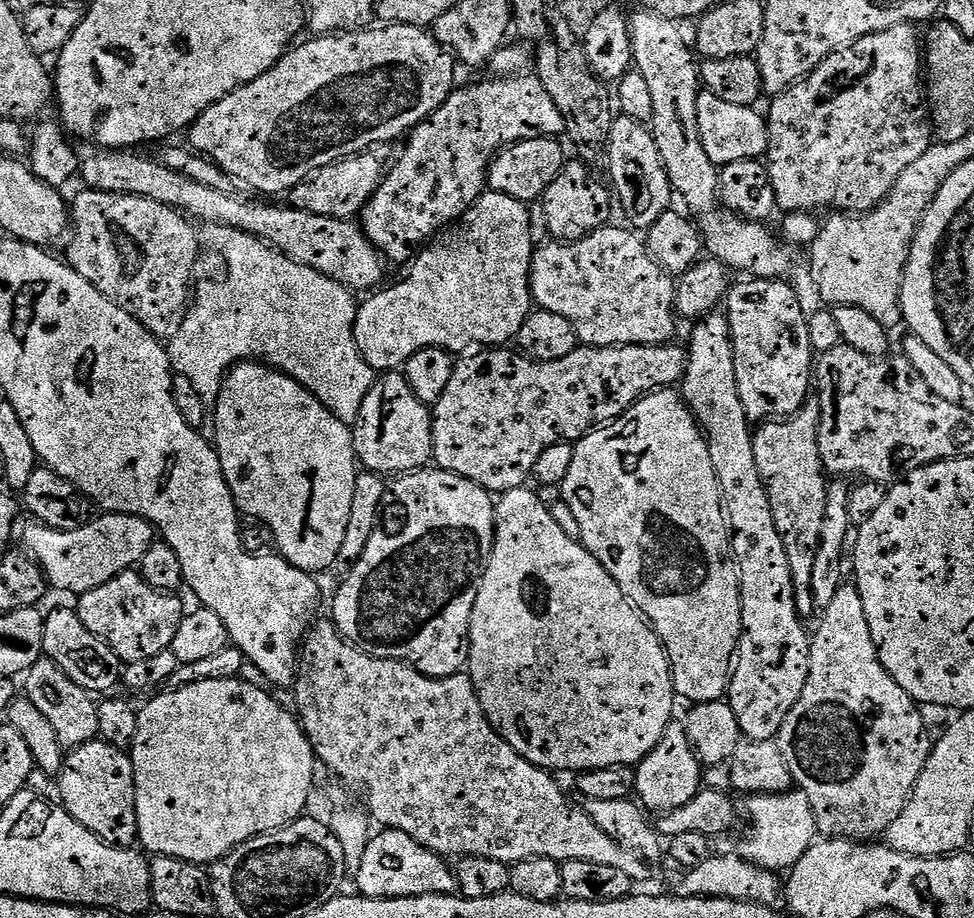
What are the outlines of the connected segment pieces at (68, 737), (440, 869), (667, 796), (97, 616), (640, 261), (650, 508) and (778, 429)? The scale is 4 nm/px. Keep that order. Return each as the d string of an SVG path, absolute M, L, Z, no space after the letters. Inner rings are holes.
M42 658L30 666L30 670L23 677L23 695L28 697L42 715L49 720L50 726L54 726L54 734L58 734L58 742L65 750L80 748L88 744L100 735L98 730L98 700L91 692L87 692L62 666L55 664L53 660Z
M384 828L373 835L366 846L366 854L362 854L362 866L354 874L355 891L371 900L393 900L394 898L414 898L415 896L450 896L457 891L456 873L453 865L445 857L423 848L410 834L399 832L393 828Z
M683 723L669 724L658 746L654 746L654 750L650 750L650 754L646 754L646 758L635 765L635 769L635 799L652 814L678 810L678 806L686 806L686 802L690 802L690 798L702 790L702 765L692 749L687 727Z
M133 570L110 578L110 582L94 590L79 593L77 600L80 601L75 601L74 607L82 618L82 626L86 626L90 634L102 638L118 659L130 665L171 648L174 634L178 634L178 626L182 626L186 614L180 598L176 594L159 592L144 581L139 571Z
M605 226L596 232L591 232L586 238L573 240L571 242L548 242L544 249L537 251L532 257L532 299L537 309L549 312L550 314L562 314L570 326L574 326L574 334L581 345L589 348L614 348L621 344L666 344L673 339L676 332L678 315L676 311L676 288L677 281L666 272L655 258L648 251L647 243L640 240L635 231L624 228L612 228Z
M661 390L644 396L638 403L628 409L623 416L610 424L593 427L592 431L574 444L574 462L570 462L570 471L562 485L562 498L574 510L578 518L578 537L586 551L594 554L604 569L618 582L622 594L630 603L640 609L645 620L656 631L656 637L664 644L668 661L672 667L672 681L676 687L677 697L681 701L689 700L689 705L709 704L715 700L724 700L728 694L730 673L734 668L734 657L740 646L740 627L742 626L742 602L740 601L740 573L736 571L736 562L732 554L732 537L724 514L720 498L720 483L714 474L714 462L710 462L708 443L696 417L692 415L683 395L676 390Z
M809 398L794 415L761 423L752 437L754 462L758 462L758 474L762 478L762 486L770 498L770 514L774 514L774 526L778 526L778 534L786 550L786 562L790 562L790 578L794 582L796 612L802 618L808 618L811 612L817 611L814 594L810 590L810 578L814 578L814 558L818 550L818 542L822 538L822 518L826 514L826 494L829 485L818 450L819 433L820 401Z

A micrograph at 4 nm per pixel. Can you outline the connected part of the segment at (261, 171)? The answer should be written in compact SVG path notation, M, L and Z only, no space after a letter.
M419 24L369 26L339 34L320 34L312 39L316 40L297 43L285 52L262 78L254 78L254 82L226 94L226 98L204 111L190 129L191 147L199 155L213 160L241 185L249 184L254 191L265 192L268 198L279 197L279 192L291 192L298 182L318 170L347 156L359 156L376 146L372 144L388 144L400 135L403 137L437 112L457 83L452 53Z

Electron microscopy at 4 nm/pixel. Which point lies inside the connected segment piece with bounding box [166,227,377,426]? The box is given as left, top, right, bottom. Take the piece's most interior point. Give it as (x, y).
(267, 307)

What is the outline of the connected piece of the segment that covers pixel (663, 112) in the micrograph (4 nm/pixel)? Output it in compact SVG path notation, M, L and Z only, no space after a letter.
M638 10L636 12L637 13L635 15L632 14L631 18L629 19L629 32L631 34L632 57L635 69L642 76L644 76L646 82L648 82L649 91L651 91L651 97L653 101L653 116L650 123L650 131L652 136L655 138L655 144L658 146L659 153L662 154L664 168L667 170L667 176L670 178L673 191L679 196L679 199L681 196L681 198L688 204L689 208L693 212L691 212L691 215L695 218L700 235L703 237L703 247L706 249L707 255L711 257L711 259L720 261L720 263L723 264L725 268L729 270L735 270L735 268L737 268L738 271L744 272L740 274L747 274L752 278L759 278L761 280L775 280L777 278L787 277L794 267L794 259L792 260L793 249L789 247L789 245L785 243L785 241L781 239L777 233L776 237L775 234L772 233L770 229L768 229L769 225L767 223L757 222L755 220L745 220L737 216L736 213L725 210L718 203L718 189L720 187L718 168L717 165L710 162L710 154L706 154L705 146L702 145L701 135L698 132L697 98L702 91L702 85L699 76L699 65L697 64L697 61L694 62L694 58L696 59L695 53L689 46L689 43L687 46L684 36L679 30L681 27L675 21L668 20L664 16L658 15L656 12L650 12L647 10Z

